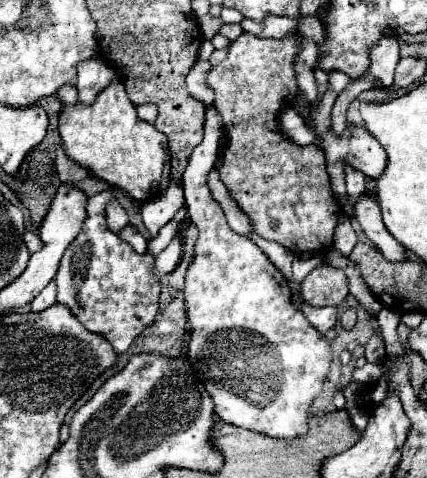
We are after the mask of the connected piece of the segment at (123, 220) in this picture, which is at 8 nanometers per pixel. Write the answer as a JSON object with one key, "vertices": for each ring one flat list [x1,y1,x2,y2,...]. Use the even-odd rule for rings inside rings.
{"vertices":[[111,199,111,201,107,203,105,213,107,213,107,225,109,225,109,229,111,229,113,233,119,233,119,231,129,223,127,213,125,213,125,209,119,205,117,199]]}

